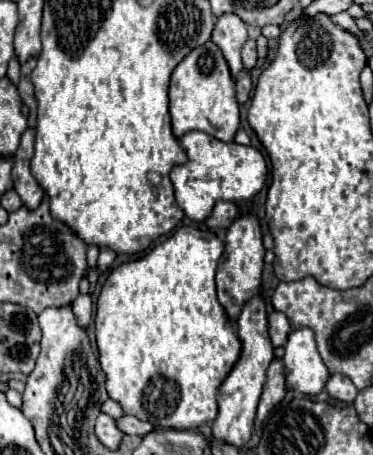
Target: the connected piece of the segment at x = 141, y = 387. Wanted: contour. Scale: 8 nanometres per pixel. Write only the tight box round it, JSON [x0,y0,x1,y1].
[95,225,241,429]

